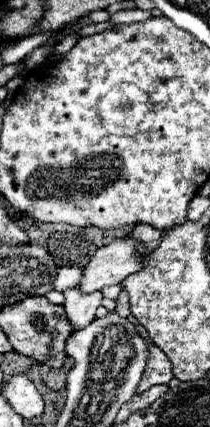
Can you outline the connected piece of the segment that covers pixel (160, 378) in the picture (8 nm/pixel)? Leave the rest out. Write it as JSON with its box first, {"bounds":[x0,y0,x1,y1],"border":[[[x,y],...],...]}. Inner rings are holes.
{"bounds":[136,325,172,394],"border":[[[138,325],[137,333],[144,339],[148,346],[148,364],[144,368],[144,376],[140,380],[140,388],[136,388],[136,394],[142,394],[144,390],[148,390],[154,384],[168,384],[172,380],[172,368],[170,368],[170,360],[160,352],[160,348],[156,348],[151,342],[146,329]]]}

